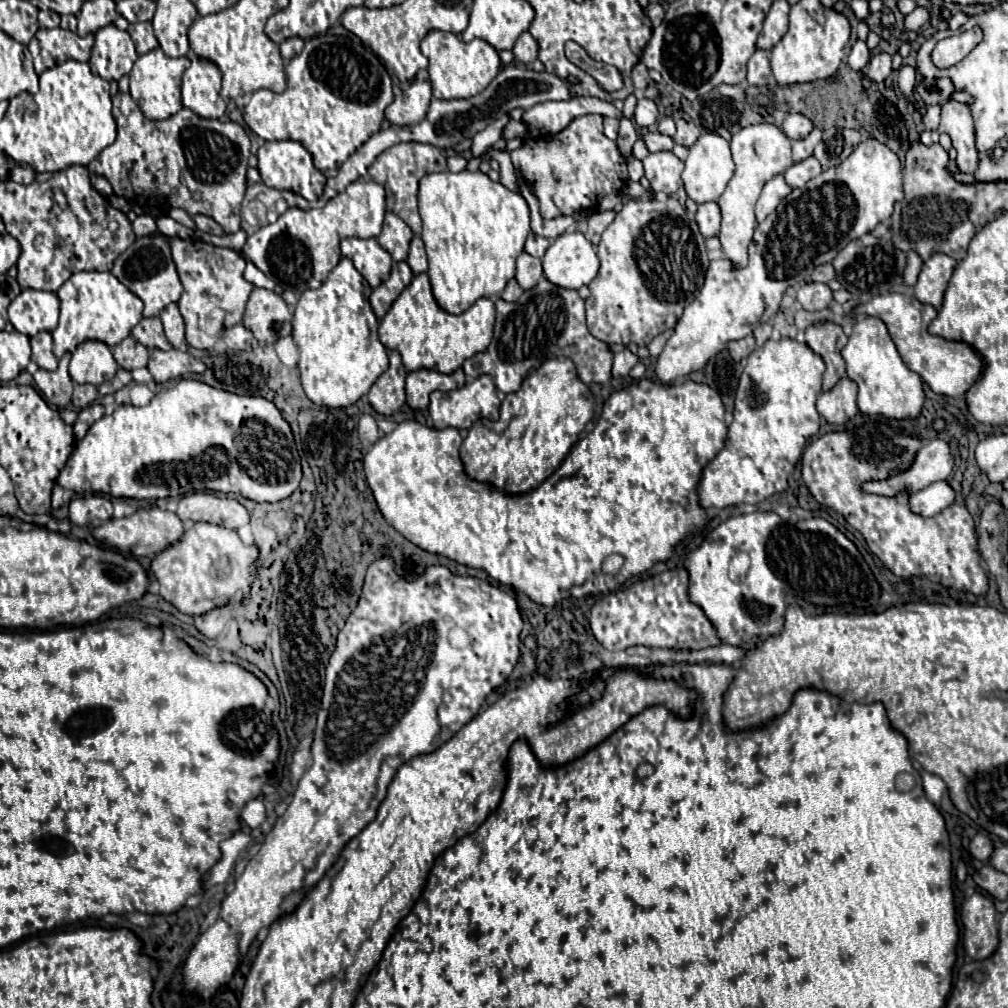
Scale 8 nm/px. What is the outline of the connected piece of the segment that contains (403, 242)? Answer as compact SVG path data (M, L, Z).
M387 213L387 215L385 215L383 231L381 231L381 235L377 237L377 241L379 241L379 245L381 245L385 251L391 253L393 261L407 259L411 239L413 239L411 227L409 227L401 217L397 217L395 213Z

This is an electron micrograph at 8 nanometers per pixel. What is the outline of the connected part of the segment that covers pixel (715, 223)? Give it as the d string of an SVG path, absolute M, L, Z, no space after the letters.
M701 203L695 215L695 221L699 225L699 231L703 237L713 237L719 233L719 223L721 223L721 213L717 203Z

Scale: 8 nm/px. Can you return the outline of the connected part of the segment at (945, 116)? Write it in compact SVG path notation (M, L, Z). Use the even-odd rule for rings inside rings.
M947 101L941 107L939 133L947 133L957 151L957 167L963 173L973 173L979 163L979 153L975 149L975 131L969 107L957 101Z

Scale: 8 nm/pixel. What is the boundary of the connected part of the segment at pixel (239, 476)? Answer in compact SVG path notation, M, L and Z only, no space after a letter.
M181 379L175 387L157 393L149 405L145 407L135 407L135 405L119 405L115 409L115 413L101 417L89 431L87 435L75 445L73 455L69 457L69 463L63 467L61 475L57 477L57 483L63 489L71 489L75 493L85 493L85 491L93 491L93 493L107 493L111 497L129 497L129 499L165 499L165 497L177 497L177 495L185 495L189 491L197 491L197 489L213 489L213 491L223 491L223 493L237 493L241 497L247 497L251 501L257 503L275 503L281 501L285 497L289 497L301 481L301 465L299 465L299 453L295 449L295 441L293 441L293 433L289 423L281 417L279 409L263 399L263 397L247 397L247 395L235 395L235 393L227 393L222 389L216 389L195 381L195 379Z

